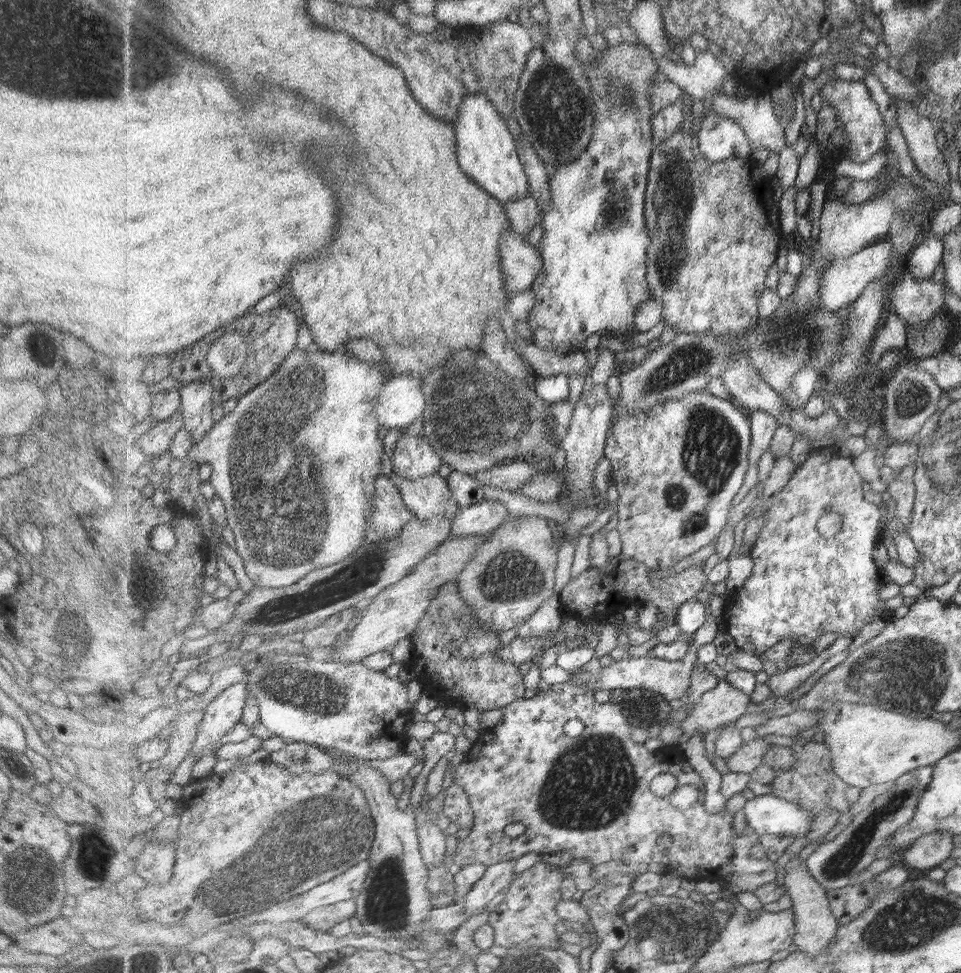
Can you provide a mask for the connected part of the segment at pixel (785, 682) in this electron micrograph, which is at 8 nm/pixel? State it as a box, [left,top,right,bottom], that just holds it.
[767,653,827,699]

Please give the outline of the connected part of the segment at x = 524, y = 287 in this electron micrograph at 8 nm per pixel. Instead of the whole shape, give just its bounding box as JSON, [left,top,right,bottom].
[500,228,543,295]

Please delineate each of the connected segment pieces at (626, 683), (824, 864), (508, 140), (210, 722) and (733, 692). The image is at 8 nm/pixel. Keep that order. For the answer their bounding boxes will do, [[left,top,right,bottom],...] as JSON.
[[569,593,727,701],[807,767,933,890],[454,93,531,204],[193,682,247,754],[679,678,751,737]]

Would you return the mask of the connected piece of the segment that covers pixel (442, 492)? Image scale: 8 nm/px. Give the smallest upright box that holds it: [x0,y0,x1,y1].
[390,472,461,520]

